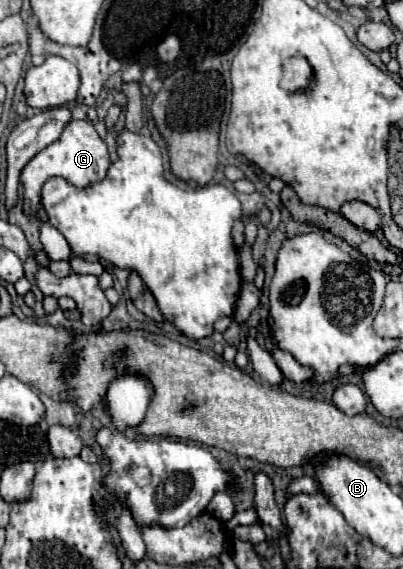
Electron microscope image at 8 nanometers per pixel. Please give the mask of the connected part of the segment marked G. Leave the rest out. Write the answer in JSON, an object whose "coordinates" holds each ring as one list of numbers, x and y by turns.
{"coordinates":[[71,121,61,139,55,141,51,147,45,147,35,159,31,159,23,171,21,171,21,185,23,185,23,211,25,215,33,217,41,205,41,187,45,185,47,179,51,177,63,177,67,183,71,183,77,189,83,189,91,183,101,181,107,175,111,161,109,161,109,151,99,133,95,131,91,121]]}

